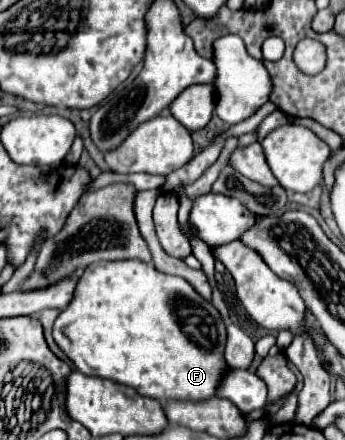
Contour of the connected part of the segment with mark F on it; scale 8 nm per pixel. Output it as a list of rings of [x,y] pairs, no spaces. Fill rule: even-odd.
[[[141,260],[107,262],[83,270],[71,304],[55,320],[53,338],[83,374],[129,384],[141,396],[151,396],[161,402],[209,400],[217,394],[223,376],[229,372],[223,356],[227,332],[217,308],[201,298],[187,280],[161,274]]]

